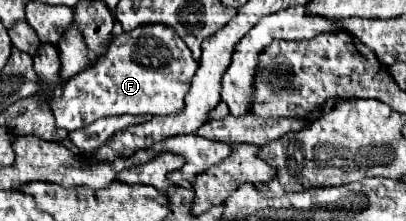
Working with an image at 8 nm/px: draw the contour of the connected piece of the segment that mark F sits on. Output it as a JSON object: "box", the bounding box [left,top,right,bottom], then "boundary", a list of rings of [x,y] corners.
{"box":[51,24,197,132],"boundary":[[[147,24],[131,32],[123,32],[113,38],[107,54],[85,72],[77,74],[65,82],[63,92],[53,98],[51,110],[55,114],[55,124],[67,132],[81,130],[105,116],[117,114],[175,114],[183,110],[183,98],[191,86],[191,78],[197,70],[197,62],[191,56],[191,50],[177,36],[177,32],[165,24]]]}

